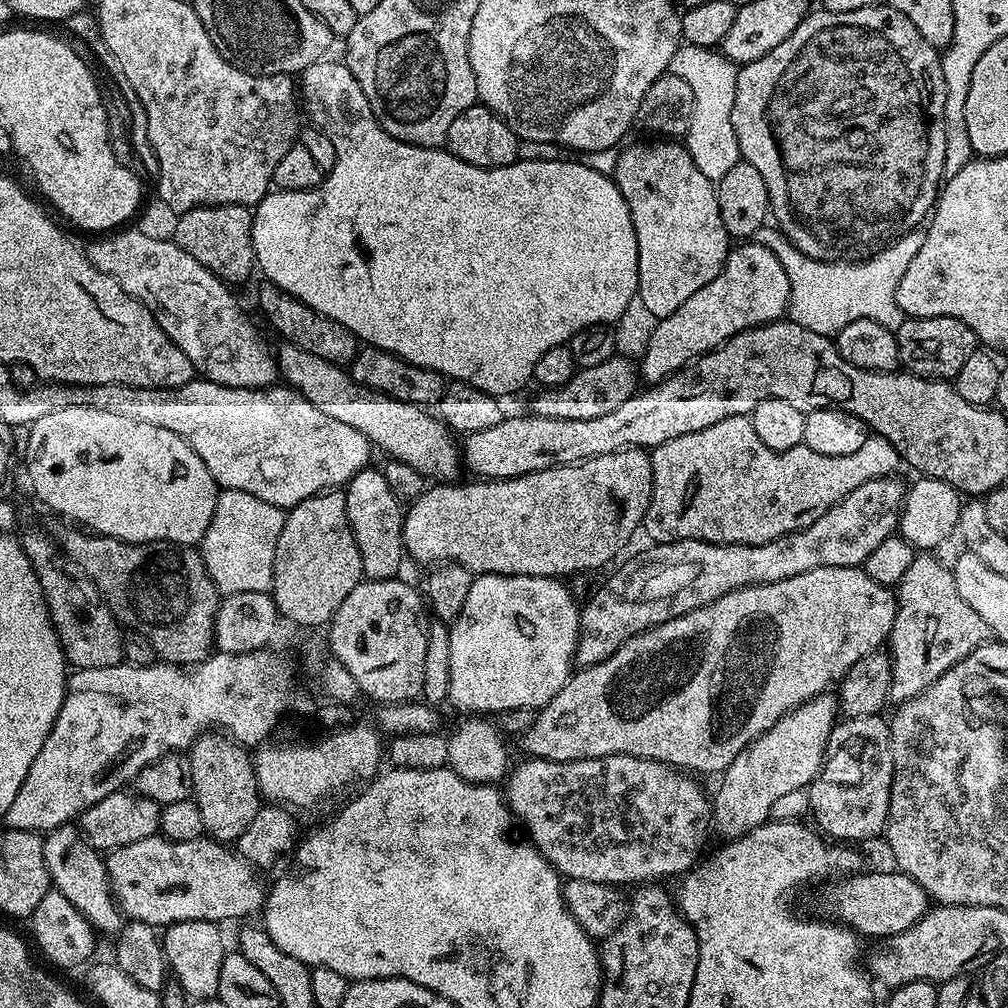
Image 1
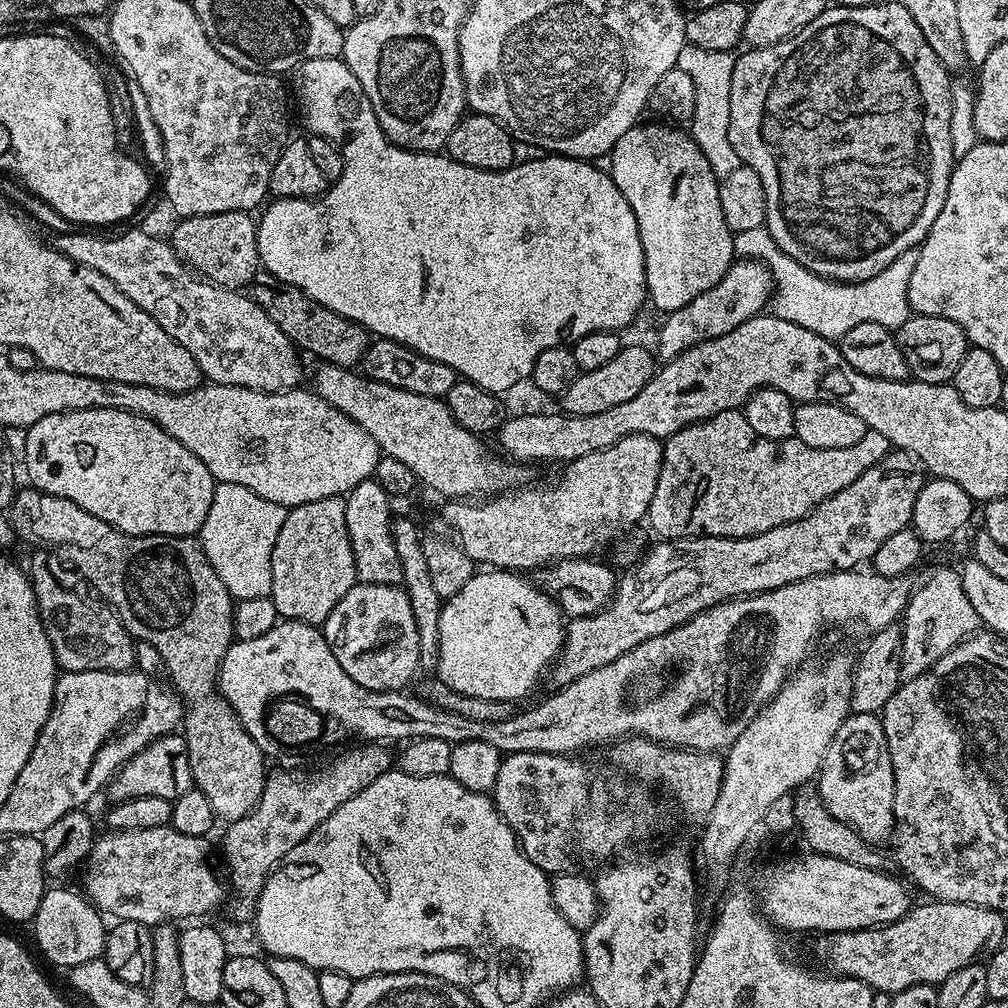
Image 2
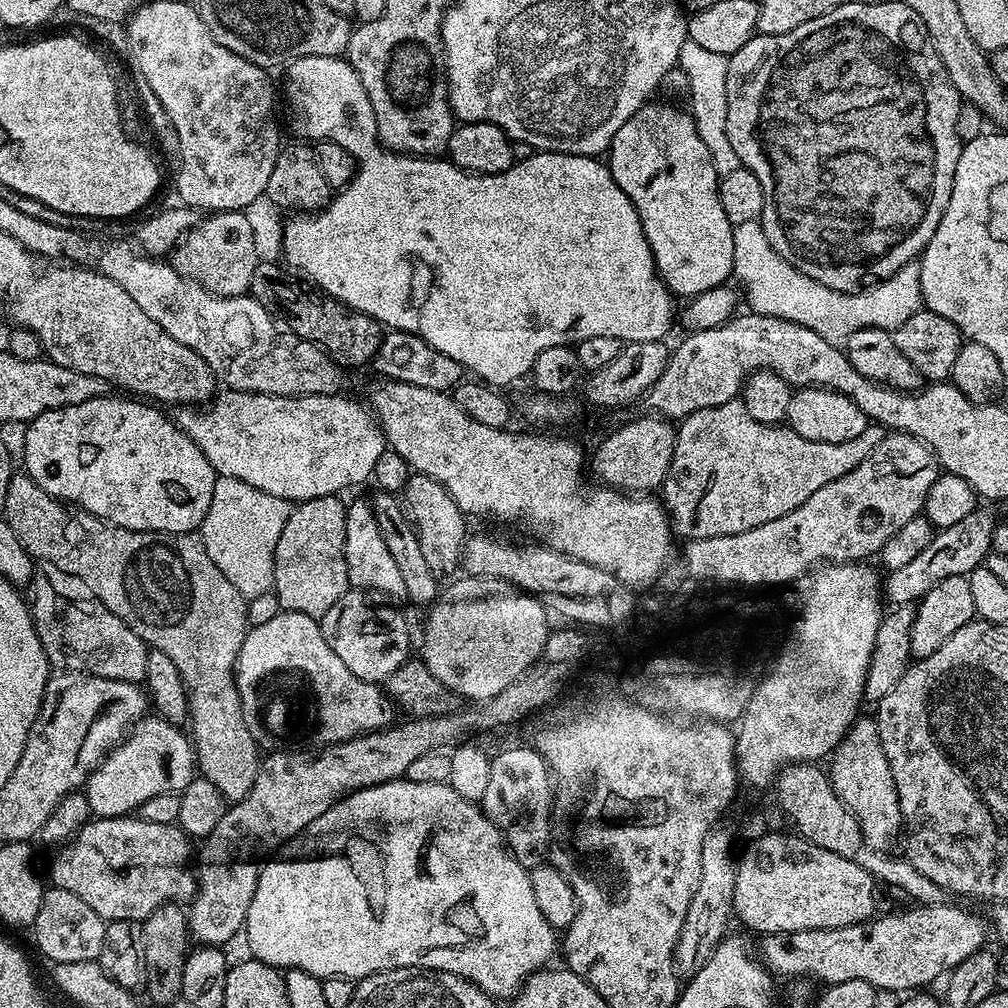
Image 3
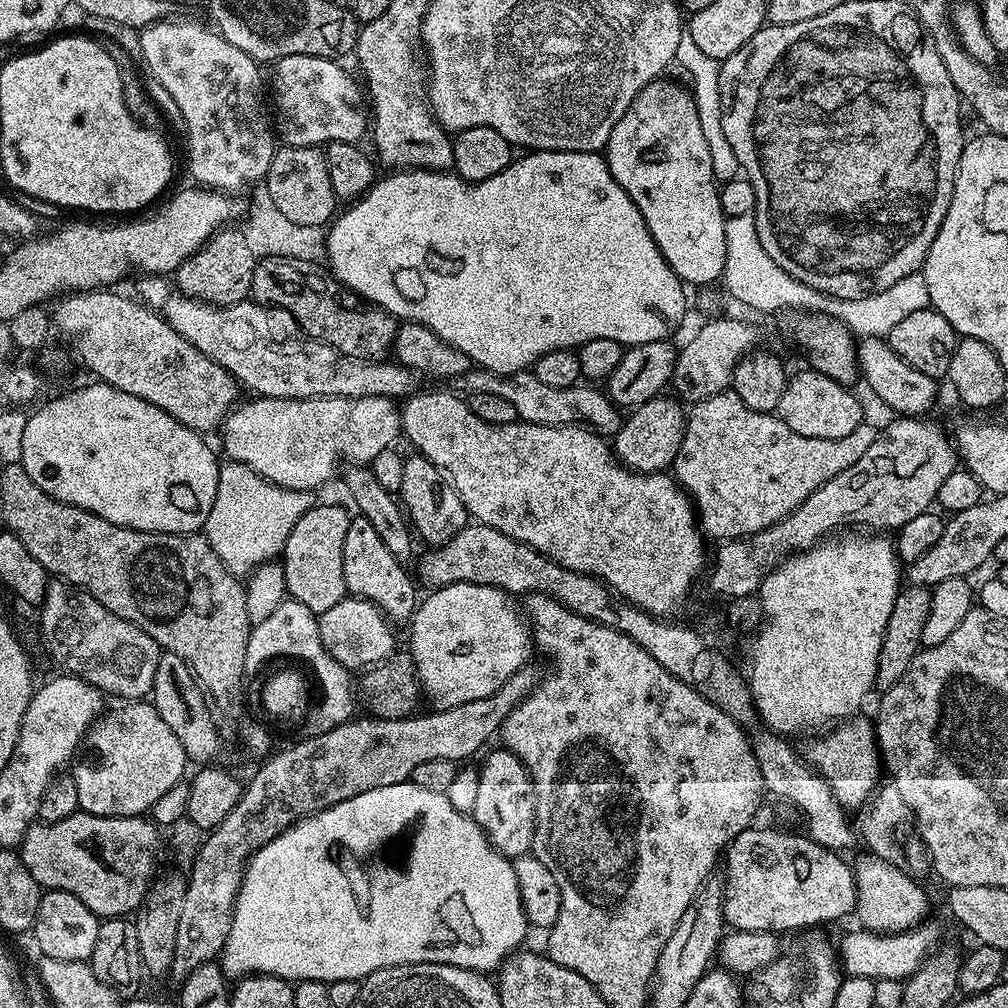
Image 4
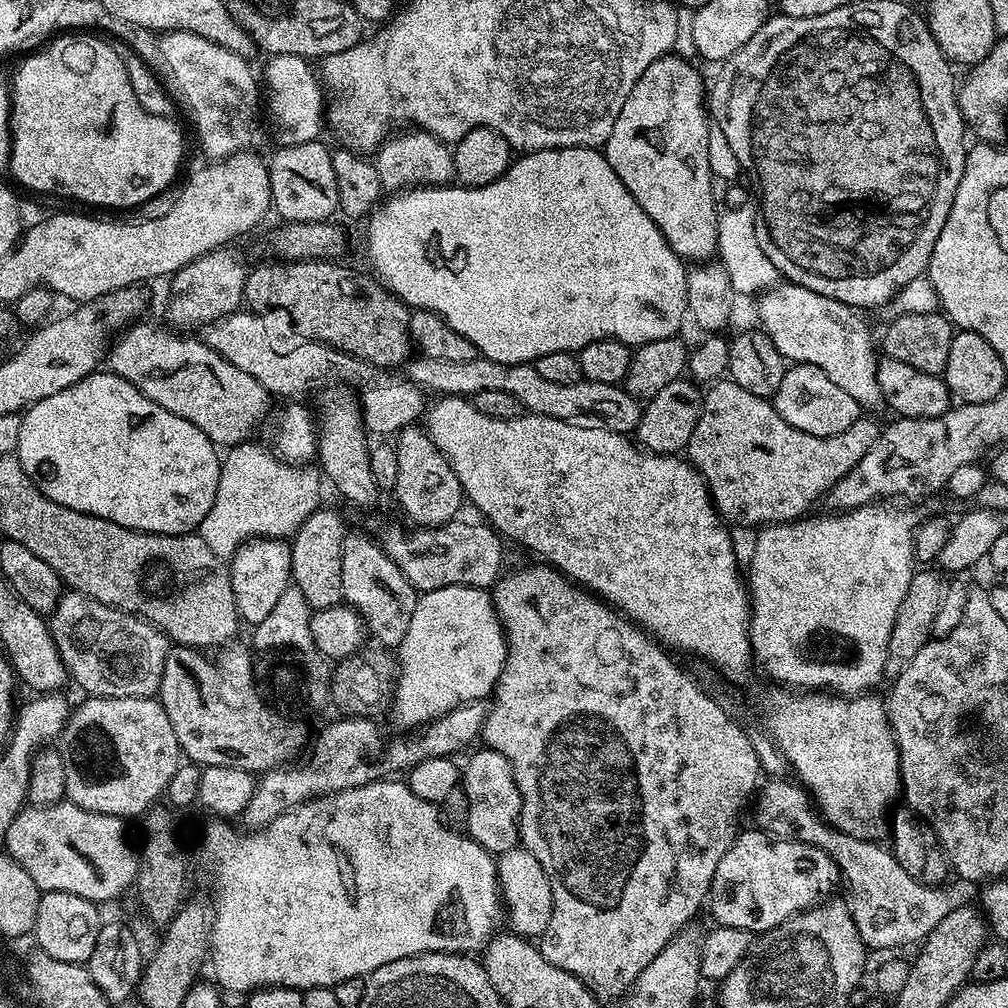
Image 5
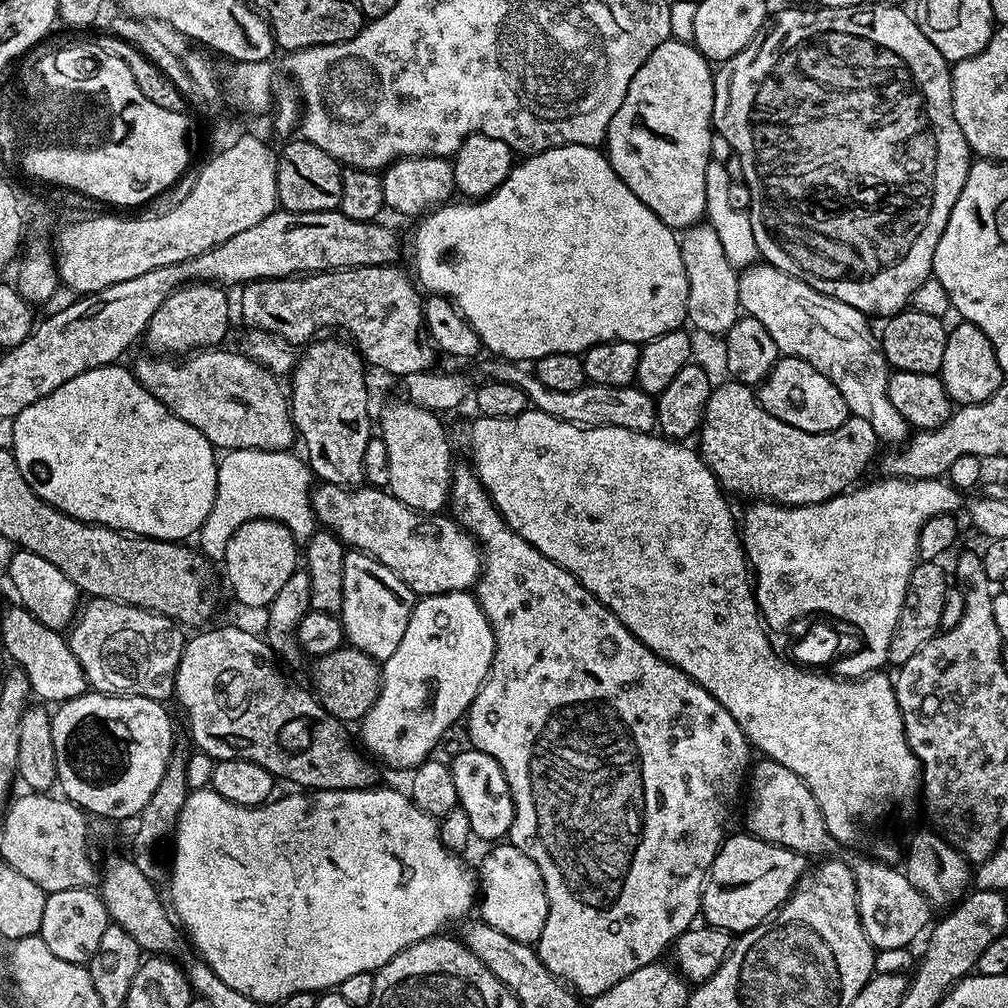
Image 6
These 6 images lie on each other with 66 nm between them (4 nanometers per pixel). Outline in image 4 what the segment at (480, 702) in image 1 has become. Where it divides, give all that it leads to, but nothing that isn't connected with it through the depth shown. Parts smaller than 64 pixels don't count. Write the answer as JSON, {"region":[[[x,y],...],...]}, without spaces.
{"region":[[[451,584],[429,591],[427,595],[417,603],[410,621],[410,651],[416,662],[416,677],[420,680],[428,680],[432,688],[492,688],[497,692],[519,668],[529,663],[529,625],[521,609],[512,605],[513,597],[504,589],[485,584]]]}

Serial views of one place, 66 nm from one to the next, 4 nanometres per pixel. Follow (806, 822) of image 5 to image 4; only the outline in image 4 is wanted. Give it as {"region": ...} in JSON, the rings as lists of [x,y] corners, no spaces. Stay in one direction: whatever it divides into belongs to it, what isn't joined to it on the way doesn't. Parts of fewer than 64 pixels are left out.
{"region":[[[863,854],[852,864],[852,873],[856,879],[855,919],[860,919],[859,927],[869,932],[904,932],[908,928],[917,928],[925,923],[928,916],[928,896],[913,877],[906,875],[898,866],[886,862],[871,854]]]}

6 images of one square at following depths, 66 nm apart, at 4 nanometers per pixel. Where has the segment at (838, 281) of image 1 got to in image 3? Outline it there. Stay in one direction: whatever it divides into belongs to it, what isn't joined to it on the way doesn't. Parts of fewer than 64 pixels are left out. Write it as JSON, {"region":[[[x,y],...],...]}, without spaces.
{"region":[[[759,220],[742,222],[733,227],[734,234],[734,266],[732,276],[735,283],[745,292],[742,296],[748,299],[748,308],[759,316],[782,318],[794,322],[798,326],[806,326],[814,330],[822,338],[833,342],[844,342],[854,330],[863,328],[886,328],[894,330],[906,322],[915,312],[921,311],[922,270],[919,263],[913,262],[902,266],[890,278],[861,287],[859,292],[839,292],[830,290],[830,286],[822,286],[822,282],[814,282],[814,278],[806,278],[774,246],[770,246],[770,238],[766,238],[764,227]]]}

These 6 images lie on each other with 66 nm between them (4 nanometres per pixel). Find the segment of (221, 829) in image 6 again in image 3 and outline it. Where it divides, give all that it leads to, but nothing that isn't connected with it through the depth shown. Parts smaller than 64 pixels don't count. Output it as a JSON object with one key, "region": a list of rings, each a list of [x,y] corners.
{"region":[[[401,778],[350,792],[333,808],[326,810],[322,818],[304,829],[299,844],[300,856],[292,856],[289,860],[272,858],[261,867],[258,886],[254,890],[254,898],[248,907],[248,917],[242,929],[243,935],[248,935],[248,948],[252,951],[249,953],[270,966],[281,970],[306,970],[321,978],[345,976],[353,982],[373,976],[376,972],[389,972],[399,968],[429,968],[461,976],[463,980],[469,980],[497,1001],[508,1002],[515,997],[533,972],[539,972],[545,966],[551,965],[552,955],[555,952],[557,955],[558,932],[542,914],[542,910],[538,910],[529,869],[519,864],[509,852],[500,827],[490,822],[479,803],[462,798],[462,794],[458,794],[458,790],[454,790],[451,783],[410,782],[407,778]]]}

